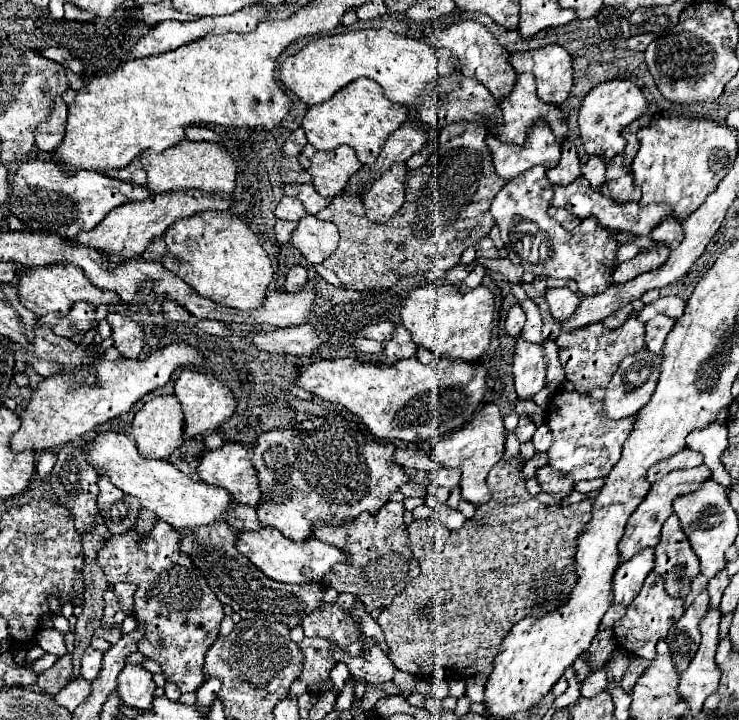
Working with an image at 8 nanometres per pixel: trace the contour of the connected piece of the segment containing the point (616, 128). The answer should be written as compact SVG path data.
M613 79L599 83L587 93L579 109L579 129L585 151L589 155L601 155L605 161L619 155L625 149L625 139L621 137L621 131L635 119L643 117L645 113L647 113L647 99L635 83L627 79Z

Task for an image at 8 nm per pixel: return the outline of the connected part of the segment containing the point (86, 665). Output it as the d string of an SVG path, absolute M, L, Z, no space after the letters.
M87 647L83 653L83 661L81 661L81 677L87 681L93 681L101 669L101 659L103 659L101 651Z

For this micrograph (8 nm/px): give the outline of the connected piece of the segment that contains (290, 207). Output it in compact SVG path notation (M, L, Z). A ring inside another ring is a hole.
M283 197L275 209L275 217L279 219L287 219L287 221L295 221L295 219L301 219L301 215L307 215L307 211L303 209L303 205L293 199L293 197Z

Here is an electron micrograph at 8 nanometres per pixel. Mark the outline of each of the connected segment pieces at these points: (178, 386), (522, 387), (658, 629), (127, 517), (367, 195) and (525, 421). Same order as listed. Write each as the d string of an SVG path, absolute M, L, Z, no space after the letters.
M185 369L181 373L181 377L175 383L175 397L181 403L183 415L185 415L185 439L195 439L195 437L205 437L205 433L217 431L227 419L231 419L231 415L235 413L235 397L231 395L231 391L217 381L213 375L209 373L201 373L195 369Z
M517 339L513 355L513 377L519 401L533 399L545 387L543 349L535 343Z
M649 573L645 583L643 583L643 589L637 593L633 603L627 607L627 613L619 621L613 623L615 641L619 643L621 649L627 649L629 653L651 661L655 655L657 641L667 635L667 631L683 615L683 611L685 611L683 601L671 599L663 589L663 579L657 577L655 573Z
M99 477L97 507L99 507L99 513L103 515L105 527L113 535L127 533L135 525L137 515L139 515L137 499L117 491L117 487L113 487L109 483L109 479L105 479L105 477Z
M393 165L381 179L367 185L361 201L365 205L365 215L373 223L389 221L405 199L405 165Z
M523 415L523 417L519 419L517 429L513 429L513 435L519 439L519 443L527 443L527 441L531 439L531 435L533 435L535 429L537 429L537 427L533 425L533 421L531 421L527 415Z

